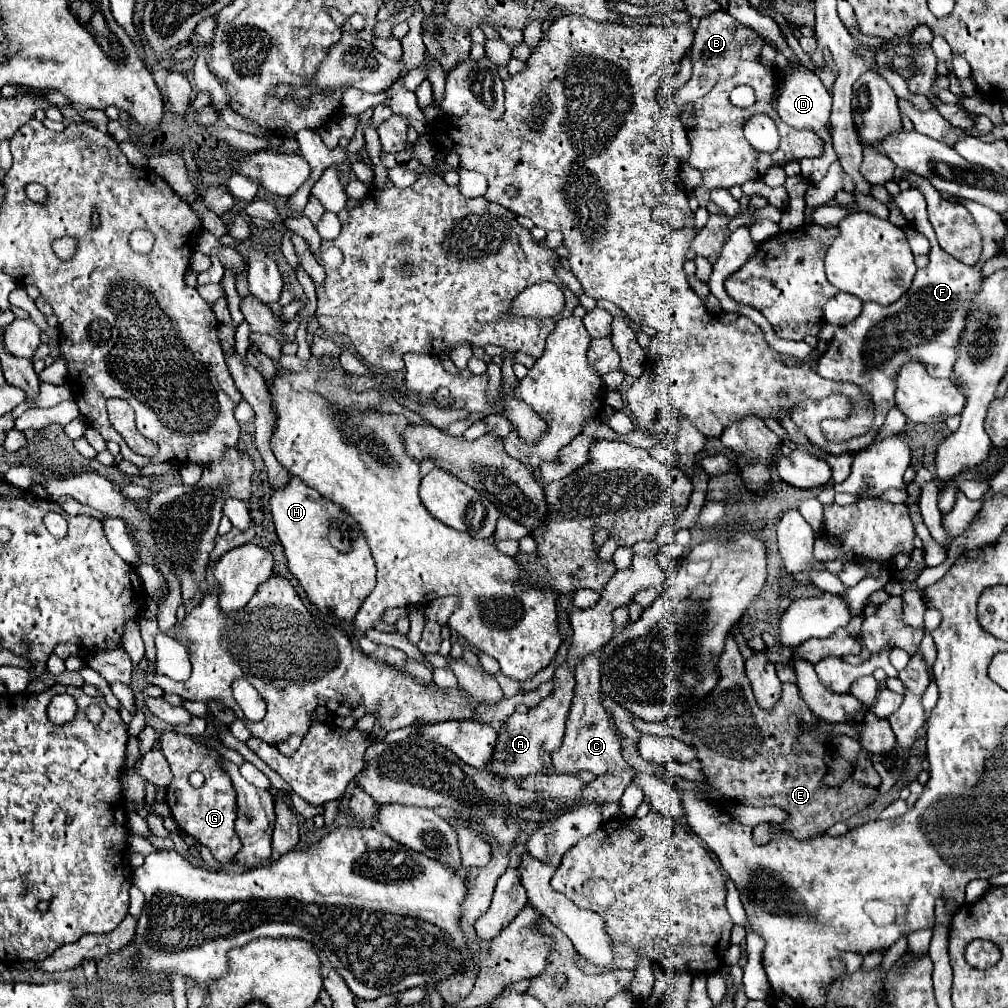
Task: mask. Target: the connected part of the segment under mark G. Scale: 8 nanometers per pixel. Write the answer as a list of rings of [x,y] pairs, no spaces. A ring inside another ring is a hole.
[[[207,718],[207,728],[201,736],[191,738],[183,736],[177,732],[163,730],[159,734],[159,748],[165,754],[171,772],[173,772],[173,782],[169,784],[165,792],[165,802],[171,808],[171,816],[179,824],[183,832],[193,836],[197,842],[207,846],[213,854],[213,858],[221,864],[227,864],[233,860],[233,856],[239,852],[241,842],[235,834],[235,818],[237,818],[237,794],[233,790],[229,774],[221,768],[219,758],[221,754],[207,744],[207,740],[221,740],[219,738],[219,726]],[[193,770],[199,770],[205,776],[205,784],[201,788],[193,788],[189,784],[189,774]]]

